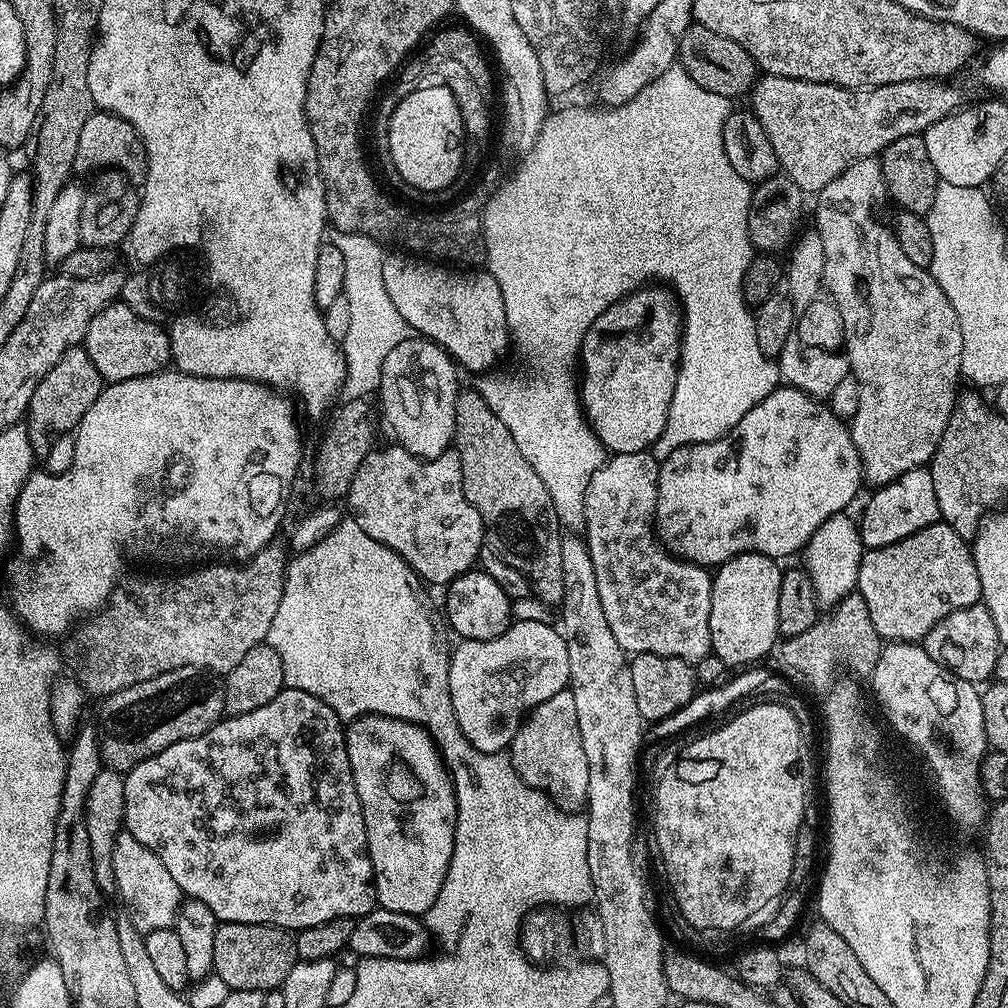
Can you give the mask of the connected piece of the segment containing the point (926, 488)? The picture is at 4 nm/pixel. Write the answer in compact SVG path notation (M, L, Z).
M927 467L906 470L902 478L879 485L868 500L864 513L858 516L860 537L865 549L881 548L898 542L940 520L938 498L934 495L934 478Z

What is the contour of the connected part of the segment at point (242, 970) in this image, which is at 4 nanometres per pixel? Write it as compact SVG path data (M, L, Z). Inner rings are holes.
M221 923L214 934L214 962L212 972L231 991L258 990L267 992L269 988L280 988L284 983L286 974L297 964L295 939L285 929L276 928L272 924L226 924Z

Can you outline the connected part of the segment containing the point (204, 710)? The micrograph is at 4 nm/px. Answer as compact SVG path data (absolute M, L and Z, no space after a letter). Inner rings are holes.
M182 666L178 670L146 678L146 682L126 686L103 697L99 704L100 717L94 721L94 727L96 737L100 740L100 759L107 767L123 774L138 766L138 762L166 750L166 746L174 746L174 742L206 734L206 730L213 728L225 715L223 683L207 668L194 666Z

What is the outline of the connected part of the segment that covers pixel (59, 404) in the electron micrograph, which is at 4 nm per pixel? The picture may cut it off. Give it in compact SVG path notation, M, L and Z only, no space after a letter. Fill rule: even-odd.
M82 346L66 350L58 362L38 382L34 394L28 403L26 413L26 427L28 430L28 441L33 453L37 457L44 456L52 448L52 443L59 438L63 432L68 432L79 425L80 419L94 406L98 394L105 388L106 382L98 374L98 366L90 362L90 354Z

